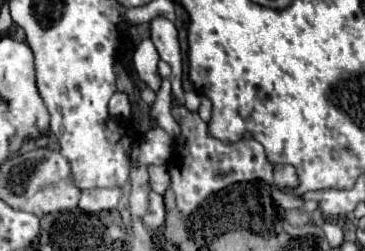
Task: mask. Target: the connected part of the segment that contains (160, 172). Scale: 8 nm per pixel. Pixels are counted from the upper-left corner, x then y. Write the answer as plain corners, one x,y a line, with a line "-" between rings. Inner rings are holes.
150,167
150,183
158,195
164,195
170,185
170,175
166,167

